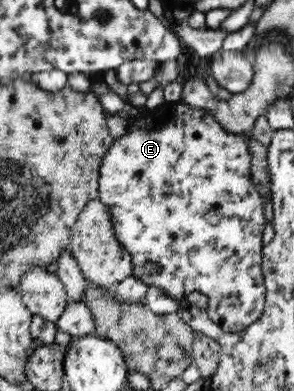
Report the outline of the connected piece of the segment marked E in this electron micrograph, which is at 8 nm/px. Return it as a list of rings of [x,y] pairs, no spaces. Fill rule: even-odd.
[[[165,102],[155,109],[145,107],[144,111],[128,118],[127,132],[114,139],[112,146],[103,156],[99,170],[99,198],[106,204],[108,213],[112,215],[112,229],[116,232],[116,240],[130,255],[133,276],[147,286],[161,288],[168,296],[182,300],[191,292],[201,292],[208,297],[208,314],[214,324],[217,324],[223,334],[238,334],[248,328],[257,318],[260,318],[265,305],[267,288],[264,285],[261,251],[263,230],[267,224],[264,216],[263,198],[251,181],[251,152],[248,150],[248,137],[242,134],[232,134],[222,128],[222,125],[210,115],[210,111],[192,107],[184,102]],[[150,262],[161,268],[156,275],[148,275],[142,266]]]

